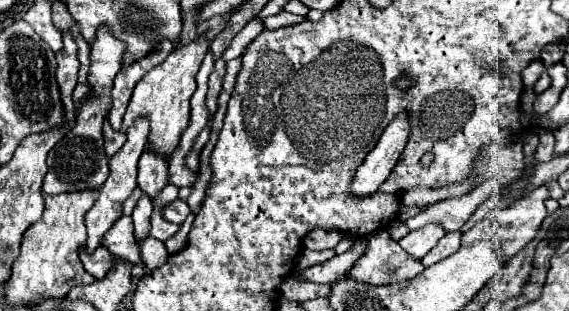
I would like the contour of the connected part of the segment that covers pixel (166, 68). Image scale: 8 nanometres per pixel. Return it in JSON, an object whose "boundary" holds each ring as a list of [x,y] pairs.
{"boundary":[[[196,37],[188,45],[176,47],[160,65],[156,65],[138,85],[134,87],[130,105],[124,115],[122,127],[134,123],[136,117],[148,117],[150,119],[150,137],[148,143],[154,147],[158,155],[164,155],[166,159],[172,155],[180,141],[180,133],[186,129],[190,119],[190,97],[196,91],[196,73],[202,65],[204,55],[210,51],[210,41],[206,37]]]}

